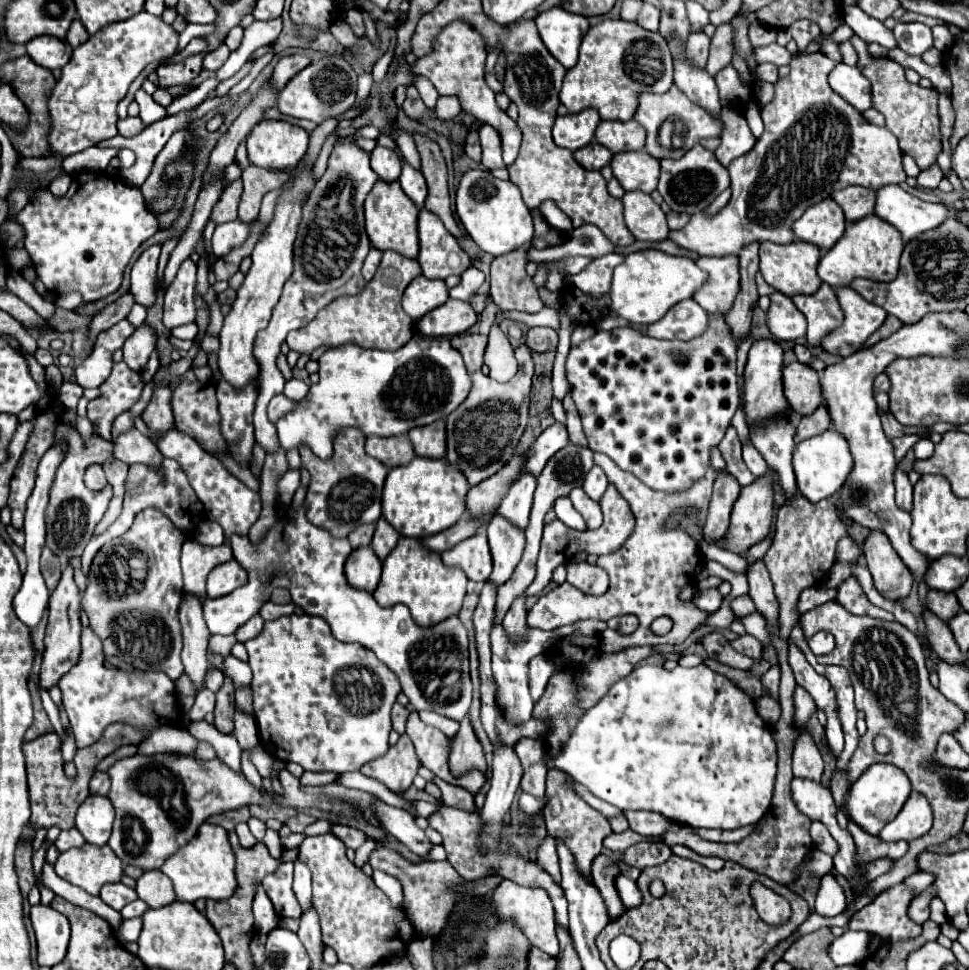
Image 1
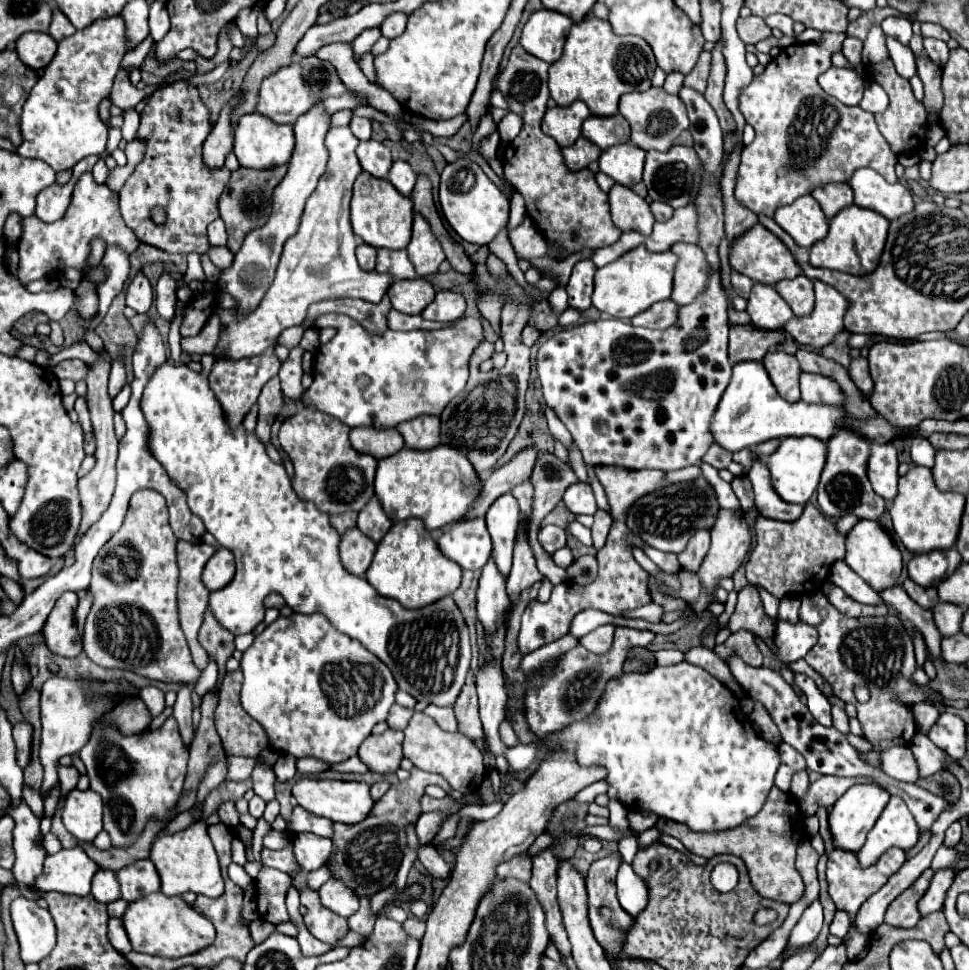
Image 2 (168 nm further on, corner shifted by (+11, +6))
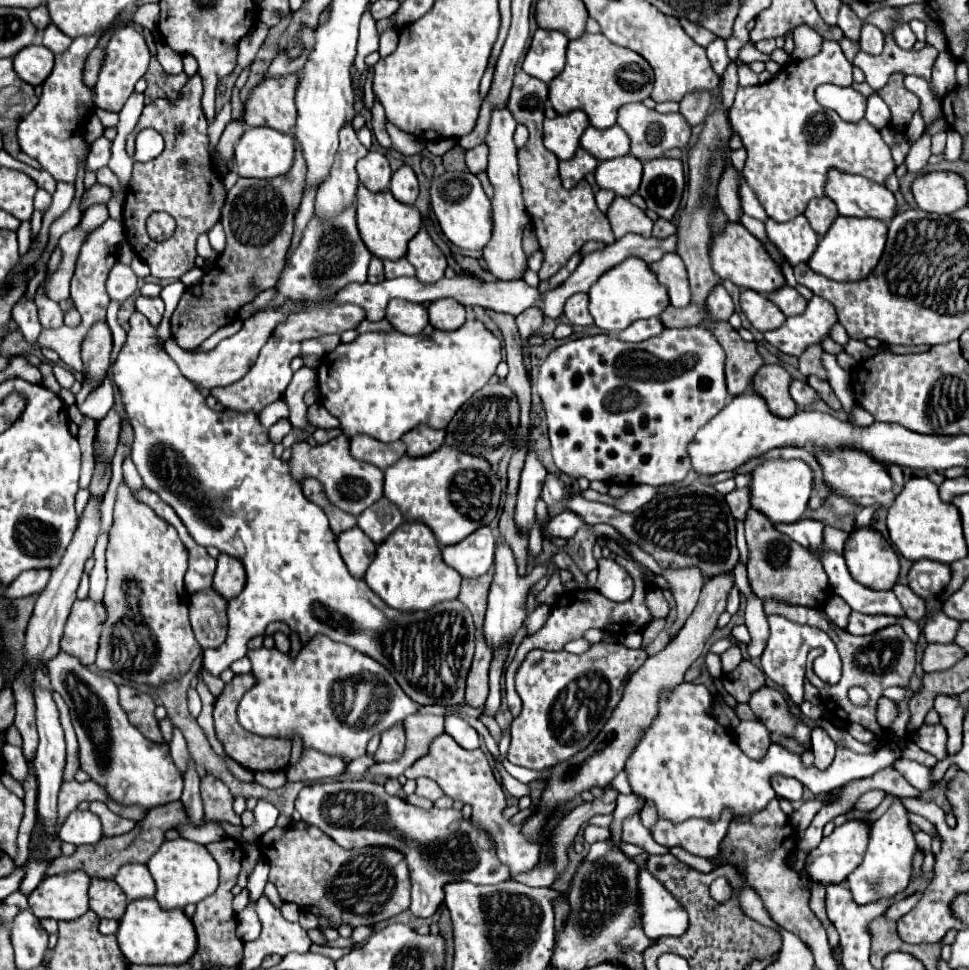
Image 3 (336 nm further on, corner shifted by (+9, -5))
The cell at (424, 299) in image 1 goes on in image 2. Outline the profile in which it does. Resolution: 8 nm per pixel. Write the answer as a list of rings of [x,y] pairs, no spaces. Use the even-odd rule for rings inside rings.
[[[402,279],[388,289],[392,307],[406,315],[420,315],[434,301],[434,287],[426,279]]]

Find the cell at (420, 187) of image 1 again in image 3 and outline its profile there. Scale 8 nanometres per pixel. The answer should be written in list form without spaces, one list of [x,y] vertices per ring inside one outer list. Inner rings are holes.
[[[402,166],[402,168],[398,168],[392,174],[390,192],[402,204],[414,204],[416,202],[416,196],[418,196],[418,180],[416,180],[416,174],[414,174],[414,170],[410,166]]]

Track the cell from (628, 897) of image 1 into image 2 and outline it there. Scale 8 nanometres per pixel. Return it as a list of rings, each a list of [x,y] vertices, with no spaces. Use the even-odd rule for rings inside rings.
[[[622,863],[616,877],[618,887],[618,901],[626,913],[632,917],[638,917],[644,907],[648,905],[648,885],[642,877],[638,877],[632,869],[632,865]]]

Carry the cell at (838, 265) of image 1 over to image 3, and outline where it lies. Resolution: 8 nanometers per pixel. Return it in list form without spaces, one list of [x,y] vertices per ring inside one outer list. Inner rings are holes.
[[[838,216],[834,220],[834,224],[830,226],[830,230],[826,232],[826,236],[820,238],[816,252],[808,260],[808,266],[814,272],[818,272],[830,280],[836,280],[836,282],[858,282],[858,280],[866,278],[870,274],[870,270],[876,268],[876,264],[884,252],[886,232],[888,232],[888,226],[880,220]]]

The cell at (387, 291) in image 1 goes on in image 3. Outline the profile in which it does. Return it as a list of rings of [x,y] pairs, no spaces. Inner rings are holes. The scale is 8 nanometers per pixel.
[[[400,258],[400,260],[384,260],[384,272],[386,272],[386,278],[398,278],[398,276],[414,276],[416,270],[414,266],[408,264],[406,258]]]

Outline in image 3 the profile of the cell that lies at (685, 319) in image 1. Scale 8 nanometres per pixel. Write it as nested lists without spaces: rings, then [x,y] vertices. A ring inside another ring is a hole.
[[[654,318],[654,320],[636,320],[634,324],[630,324],[630,328],[622,330],[618,334],[618,338],[624,340],[624,342],[642,342],[642,340],[648,340],[652,336],[658,336],[662,330],[664,330],[664,324],[658,318]]]

